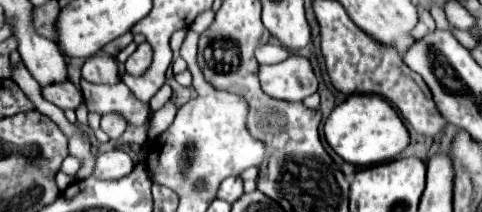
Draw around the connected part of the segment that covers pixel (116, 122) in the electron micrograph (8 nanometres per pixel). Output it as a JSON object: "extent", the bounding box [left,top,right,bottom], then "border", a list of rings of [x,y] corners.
{"extent":[100,114,126,140],"border":[[[108,114],[108,116],[102,116],[100,128],[110,136],[110,140],[118,140],[126,130],[126,122],[118,114]]]}

